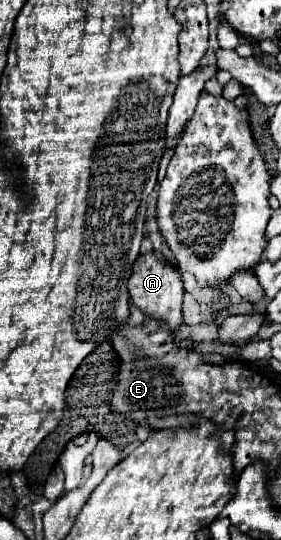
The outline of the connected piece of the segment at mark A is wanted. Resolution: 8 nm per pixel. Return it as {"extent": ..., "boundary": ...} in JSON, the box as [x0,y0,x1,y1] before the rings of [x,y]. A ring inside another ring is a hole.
{"extent":[128,254,182,332],"boundary":[[[144,254],[134,262],[132,276],[128,278],[128,294],[130,302],[144,312],[146,318],[154,318],[158,322],[164,322],[170,332],[176,332],[182,326],[182,280],[176,268],[168,262],[158,260],[154,254]]]}

